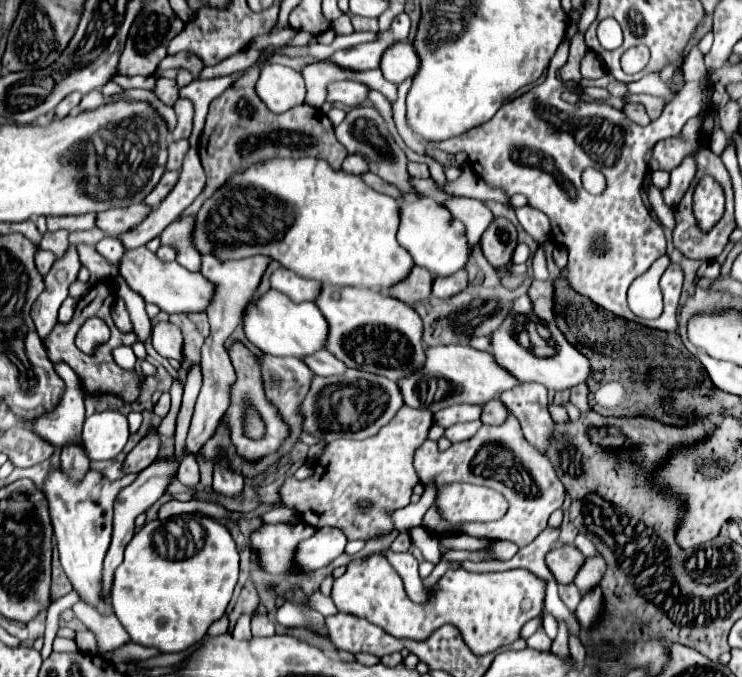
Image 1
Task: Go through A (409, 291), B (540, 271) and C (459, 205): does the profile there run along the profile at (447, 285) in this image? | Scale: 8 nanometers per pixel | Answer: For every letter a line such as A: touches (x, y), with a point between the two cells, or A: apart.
A: touches (431, 285)
B: apart
C: apart

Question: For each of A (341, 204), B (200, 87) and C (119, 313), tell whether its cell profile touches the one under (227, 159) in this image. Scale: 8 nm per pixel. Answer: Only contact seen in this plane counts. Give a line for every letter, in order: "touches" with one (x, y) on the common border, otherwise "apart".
A: touches (266, 160)
B: touches (212, 101)
C: apart

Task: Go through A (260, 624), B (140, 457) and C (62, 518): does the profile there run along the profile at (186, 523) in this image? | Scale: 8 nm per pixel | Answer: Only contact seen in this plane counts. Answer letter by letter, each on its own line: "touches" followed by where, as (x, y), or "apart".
A: apart
B: apart
C: touches (110, 603)

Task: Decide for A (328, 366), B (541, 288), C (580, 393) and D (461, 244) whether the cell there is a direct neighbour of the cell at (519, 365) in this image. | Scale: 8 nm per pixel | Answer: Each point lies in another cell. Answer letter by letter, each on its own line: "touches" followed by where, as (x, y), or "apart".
A: apart
B: touches (547, 322)
C: touches (577, 384)
D: apart

